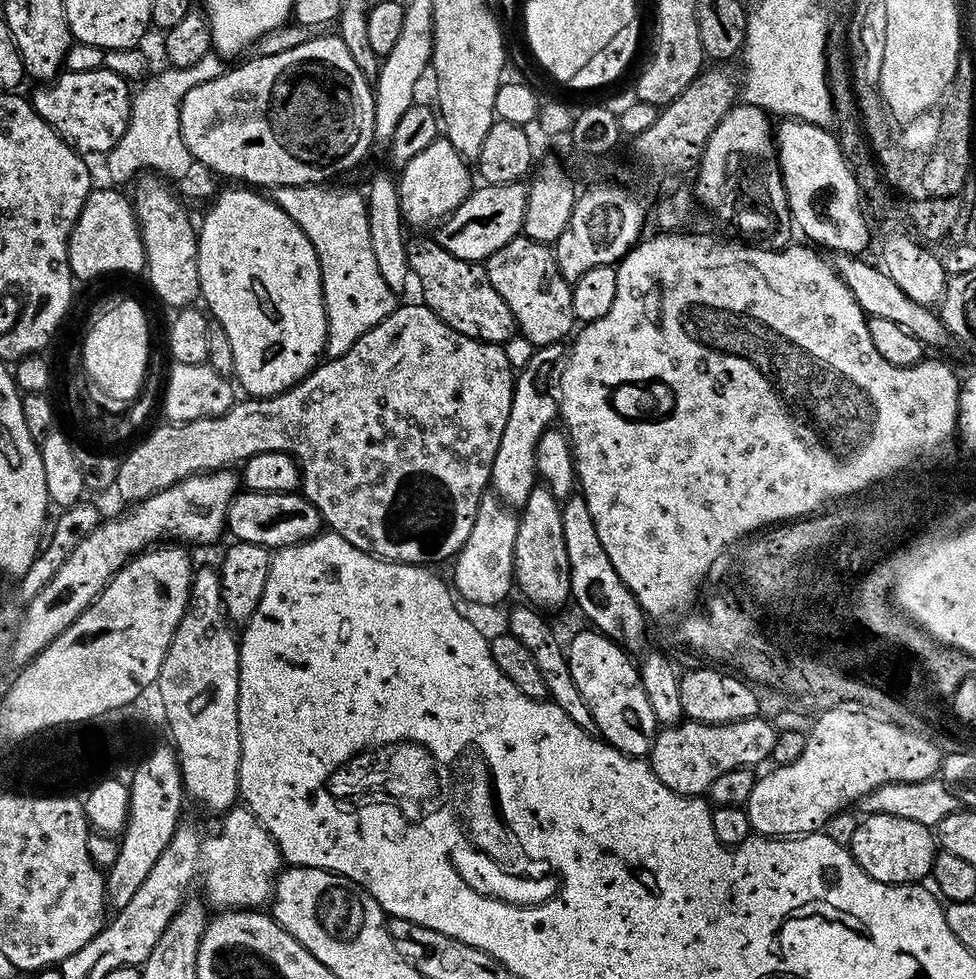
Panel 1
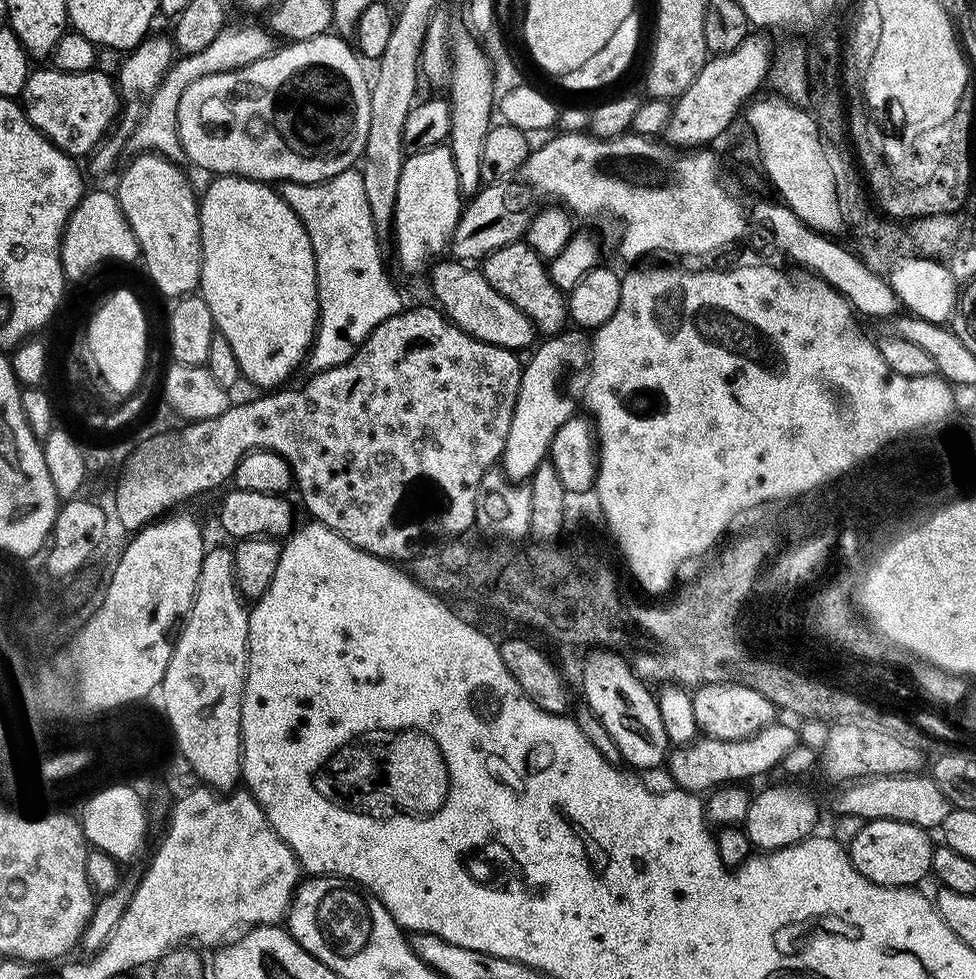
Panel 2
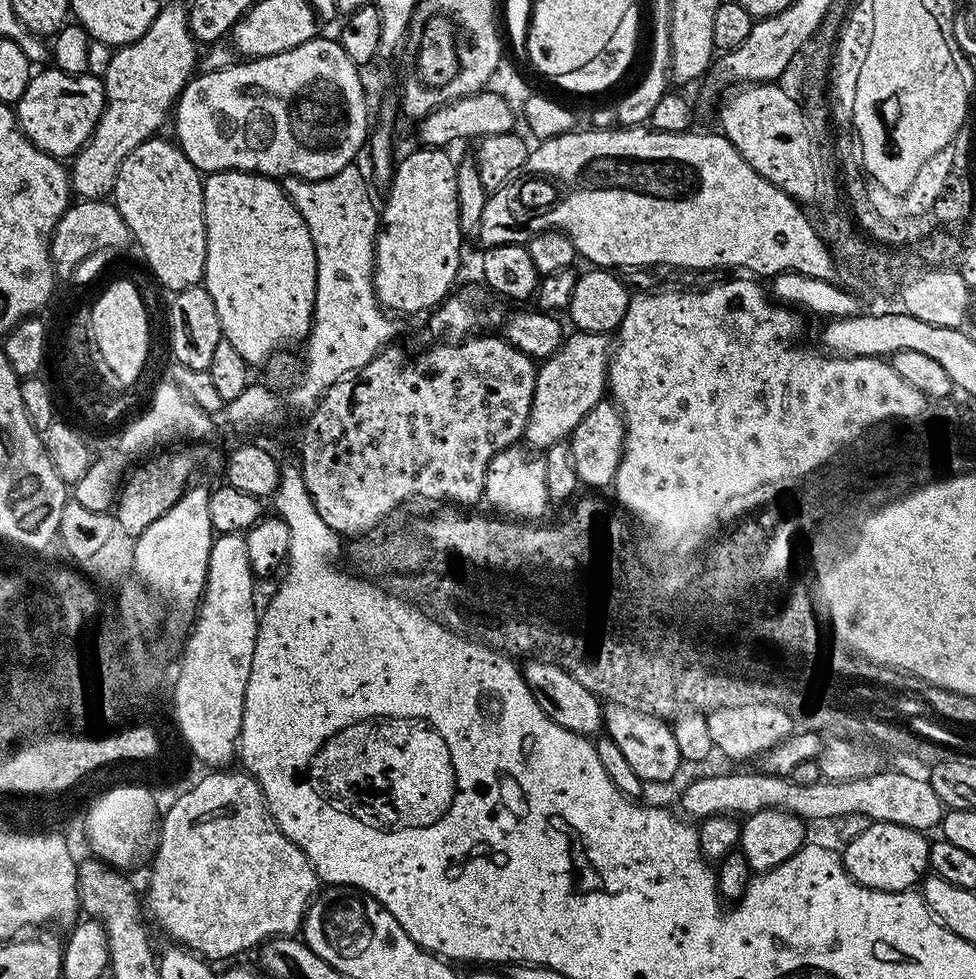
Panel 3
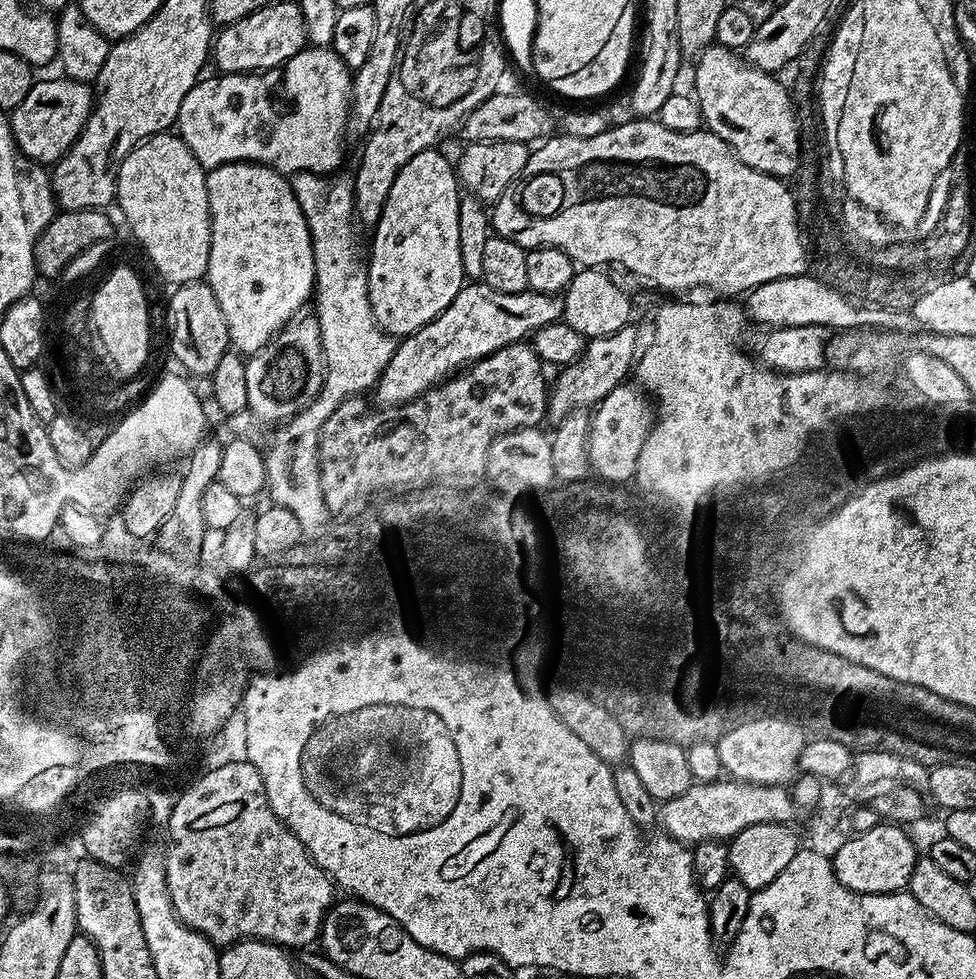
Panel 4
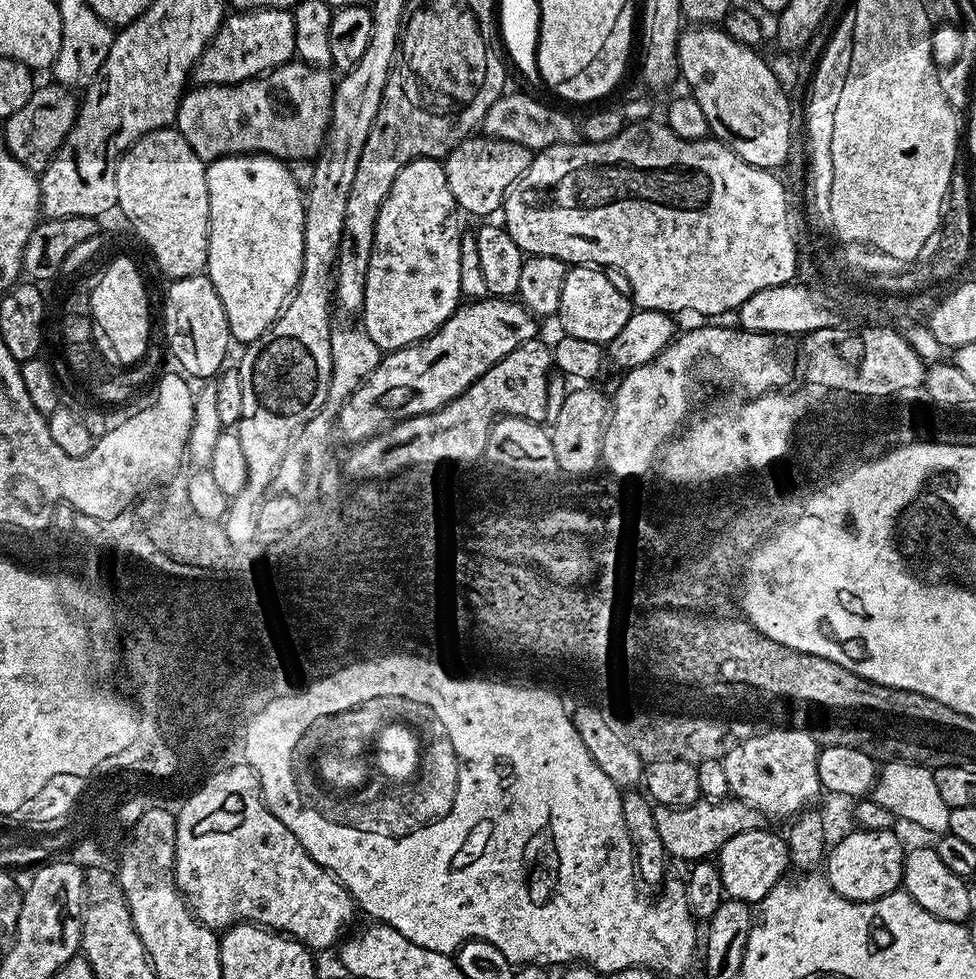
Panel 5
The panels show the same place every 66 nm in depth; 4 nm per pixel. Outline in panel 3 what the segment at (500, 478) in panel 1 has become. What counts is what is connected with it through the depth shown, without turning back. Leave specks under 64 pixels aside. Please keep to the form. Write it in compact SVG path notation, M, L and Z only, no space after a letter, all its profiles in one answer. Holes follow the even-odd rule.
M579 330L565 335L559 350L536 369L530 418L524 427L523 439L532 448L546 450L571 437L572 431L601 403L606 396L610 340L602 332Z

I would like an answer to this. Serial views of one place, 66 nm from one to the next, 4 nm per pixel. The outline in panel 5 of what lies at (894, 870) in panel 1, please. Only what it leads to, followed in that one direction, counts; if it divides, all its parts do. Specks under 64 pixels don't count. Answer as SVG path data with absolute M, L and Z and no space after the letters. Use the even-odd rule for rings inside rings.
M892 828L886 830L853 830L845 837L833 843L826 856L826 879L834 891L847 900L877 900L888 896L891 892L901 887L904 878L904 857L906 855L906 844L903 844L895 836Z

